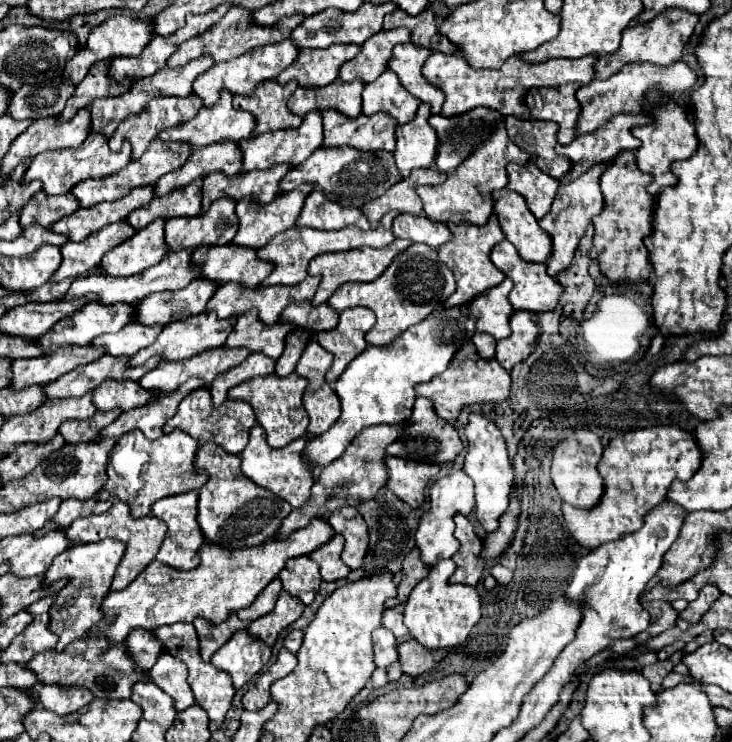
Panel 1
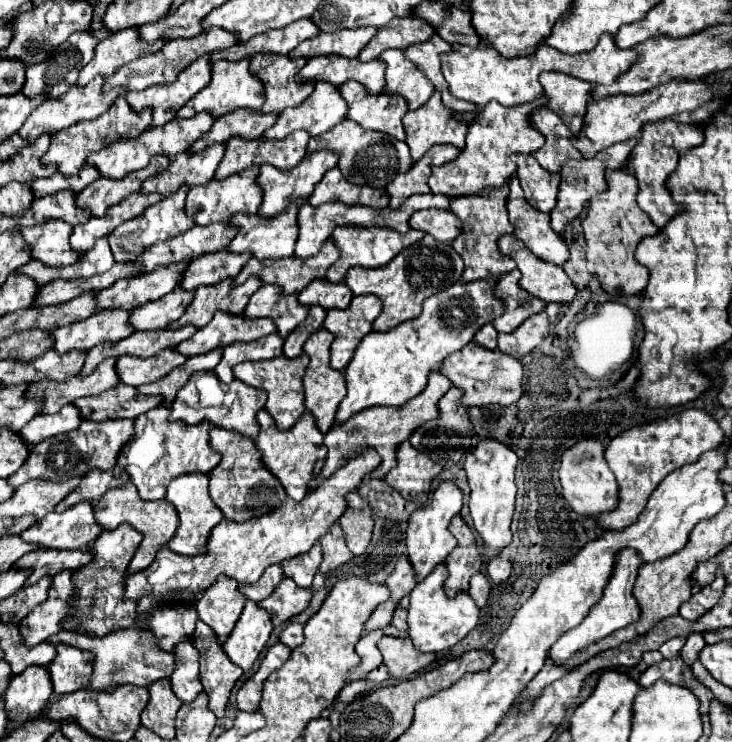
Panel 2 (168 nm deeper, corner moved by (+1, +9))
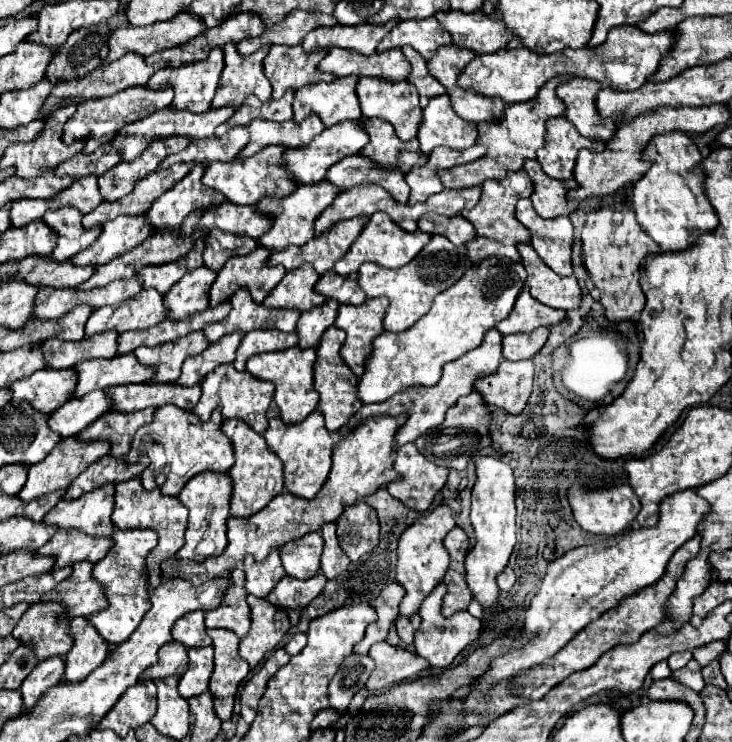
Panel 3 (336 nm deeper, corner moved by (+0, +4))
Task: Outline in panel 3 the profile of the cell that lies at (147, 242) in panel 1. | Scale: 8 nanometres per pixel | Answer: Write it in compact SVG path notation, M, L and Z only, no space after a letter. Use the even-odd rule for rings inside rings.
M193 166L193 170L183 180L179 180L169 192L153 202L153 208L147 212L153 230L179 226L195 208L211 208L225 202L225 196L221 196L221 192L201 182L203 172L203 166Z

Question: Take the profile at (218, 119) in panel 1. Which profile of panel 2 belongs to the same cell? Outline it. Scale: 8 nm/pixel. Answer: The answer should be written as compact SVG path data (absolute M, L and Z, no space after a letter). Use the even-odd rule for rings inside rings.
M244 59L244 63L228 63L228 61L220 61L212 67L212 79L210 83L200 91L196 93L178 113L176 117L178 119L184 119L184 117L194 117L202 111L210 113L214 119L226 115L226 113L232 113L234 109L240 109L240 107L246 107L246 109L254 109L254 111L260 111L264 103L264 87L260 87L260 81L248 71L248 59Z

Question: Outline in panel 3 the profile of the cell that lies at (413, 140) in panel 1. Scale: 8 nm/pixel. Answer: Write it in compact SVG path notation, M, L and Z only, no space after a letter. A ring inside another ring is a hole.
M447 94L429 100L427 108L423 110L423 122L417 134L423 154L431 154L431 150L437 146L465 150L475 144L477 136L477 124L457 116Z

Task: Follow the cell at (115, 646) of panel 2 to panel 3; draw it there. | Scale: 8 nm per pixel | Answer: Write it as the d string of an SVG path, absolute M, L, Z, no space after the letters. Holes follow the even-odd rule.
M171 642L171 644L165 644L159 652L159 662L151 668L147 668L143 672L143 680L157 680L157 678L163 678L163 676L171 676L171 674L177 674L177 676L183 676L187 672L187 666L189 666L189 656L187 656L187 646L183 646L181 642Z

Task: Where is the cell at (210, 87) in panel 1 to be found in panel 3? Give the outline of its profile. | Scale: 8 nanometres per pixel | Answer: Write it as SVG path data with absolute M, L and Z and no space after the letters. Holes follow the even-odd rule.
M295 10L295 12L289 12L282 22L265 31L259 38L249 38L249 40L239 42L239 52L253 54L265 44L287 46L301 44L307 32L319 26L329 26L329 24L337 24L337 20L331 14L325 16L321 12Z

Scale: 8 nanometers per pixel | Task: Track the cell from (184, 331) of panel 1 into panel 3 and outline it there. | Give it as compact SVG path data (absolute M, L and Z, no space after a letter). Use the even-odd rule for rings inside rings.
M257 246L245 256L233 256L233 260L227 260L211 288L211 306L229 300L241 286L249 288L253 300L261 304L287 272L283 266L271 266L269 256L271 250Z

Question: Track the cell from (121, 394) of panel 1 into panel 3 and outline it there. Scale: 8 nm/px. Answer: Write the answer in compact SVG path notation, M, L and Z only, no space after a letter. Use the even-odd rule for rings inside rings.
M203 330L191 332L183 338L177 338L173 342L165 342L153 348L141 346L135 350L141 364L157 366L155 382L175 382L181 374L181 364L187 356L201 354L209 346L209 340L205 338Z

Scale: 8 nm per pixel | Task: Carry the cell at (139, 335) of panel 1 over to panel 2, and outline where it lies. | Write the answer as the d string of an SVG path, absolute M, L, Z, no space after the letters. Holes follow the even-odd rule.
M176 287L168 295L146 303L144 307L136 307L136 311L130 313L130 325L134 331L158 331L168 327L172 321L180 319L184 313L184 307L192 301L194 291L180 291Z

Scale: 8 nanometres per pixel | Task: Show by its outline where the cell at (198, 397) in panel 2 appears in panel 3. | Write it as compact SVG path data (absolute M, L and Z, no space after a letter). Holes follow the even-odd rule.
M221 364L203 378L201 386L203 386L203 396L197 402L197 408L193 410L197 416L201 416L201 420L207 420L211 416L213 408L217 404L221 404L225 420L227 418L241 418L251 428L255 428L255 432L259 432L259 434L265 432L265 428L267 428L265 412L267 412L267 408L269 408L269 404L273 400L273 390L275 390L273 384L251 376L249 372L237 372L233 364Z

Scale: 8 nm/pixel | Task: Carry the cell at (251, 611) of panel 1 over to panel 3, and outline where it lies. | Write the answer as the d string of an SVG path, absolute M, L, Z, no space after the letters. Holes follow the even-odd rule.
M273 548L269 556L261 562L253 560L253 556L245 556L243 560L245 574L247 574L247 592L257 596L257 598L267 598L269 592L275 588L275 584L285 576L279 550Z

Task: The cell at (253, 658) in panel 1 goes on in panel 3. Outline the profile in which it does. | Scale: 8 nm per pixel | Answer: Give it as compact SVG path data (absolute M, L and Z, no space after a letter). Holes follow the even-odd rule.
M251 594L247 600L251 606L251 630L241 640L239 654L249 662L251 668L255 668L267 652L275 650L275 646L291 630L291 624L287 612L269 600Z

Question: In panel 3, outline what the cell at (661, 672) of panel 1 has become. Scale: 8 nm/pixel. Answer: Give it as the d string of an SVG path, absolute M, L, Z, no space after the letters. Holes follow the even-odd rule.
M665 678L665 680L657 680L653 682L653 686L649 688L649 698L651 700L679 700L685 702L693 708L693 726L703 726L705 720L705 706L701 704L701 698L697 692L693 692L691 688L685 688L683 684L677 684L673 678Z

